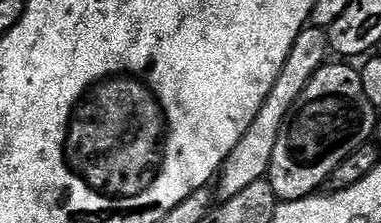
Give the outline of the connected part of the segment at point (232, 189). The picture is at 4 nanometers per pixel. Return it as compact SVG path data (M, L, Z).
M308 25L295 36L295 44L291 44L291 52L287 56L287 64L283 64L283 72L279 72L279 80L271 84L271 92L267 92L267 100L263 100L263 108L259 108L259 116L251 120L251 128L243 132L239 144L231 148L227 160L221 165L219 177L215 182L215 194L221 202L231 200L231 196L239 196L243 188L262 181L271 168L271 156L275 156L275 143L279 140L279 132L299 96L303 96L303 88L311 84L315 72L330 61L329 35L322 27Z

